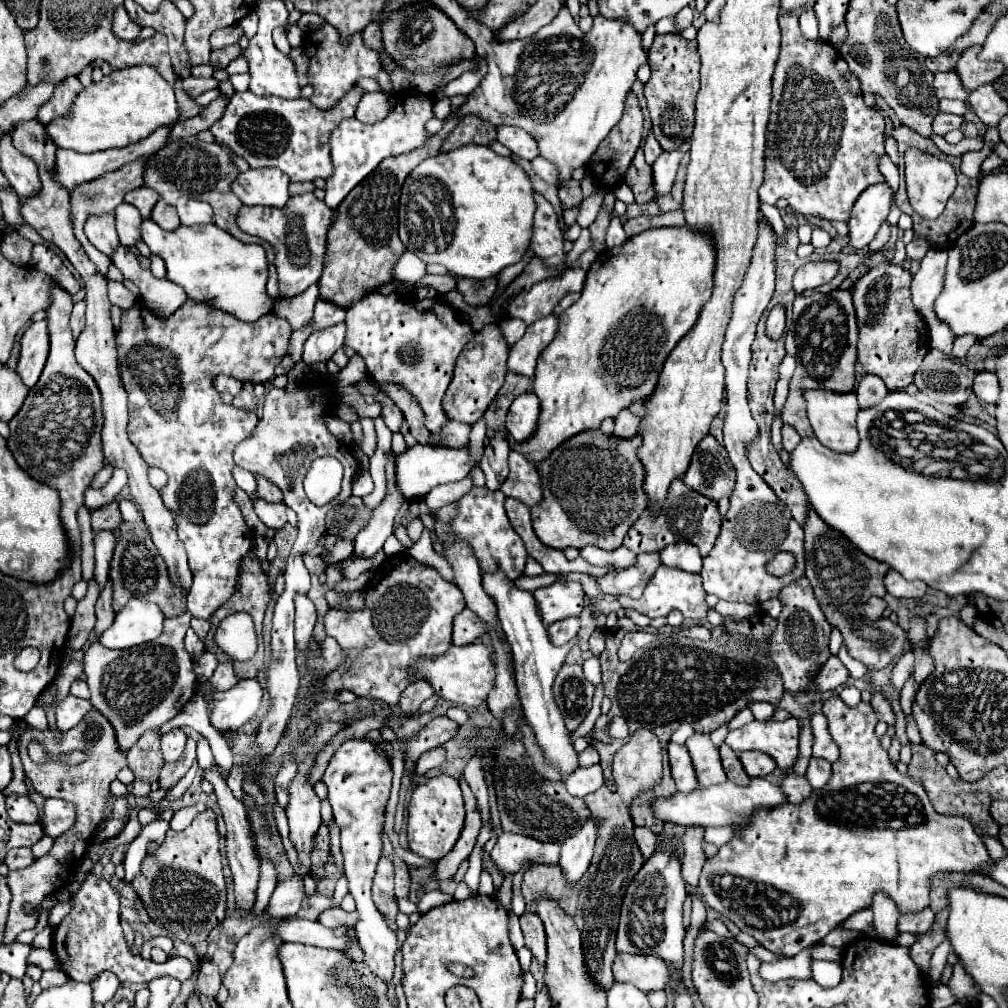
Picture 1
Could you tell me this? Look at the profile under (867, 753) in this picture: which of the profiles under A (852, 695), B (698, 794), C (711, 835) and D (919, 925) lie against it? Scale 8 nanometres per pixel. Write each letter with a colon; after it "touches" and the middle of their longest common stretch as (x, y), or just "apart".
A: touches (846, 703)
B: touches (753, 811)
C: touches (730, 838)
D: touches (914, 910)

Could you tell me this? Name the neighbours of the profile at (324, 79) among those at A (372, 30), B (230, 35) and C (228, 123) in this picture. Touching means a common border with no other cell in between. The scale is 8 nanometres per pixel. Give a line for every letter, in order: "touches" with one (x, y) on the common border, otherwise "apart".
A: touches (368, 45)
B: apart
C: touches (329, 107)

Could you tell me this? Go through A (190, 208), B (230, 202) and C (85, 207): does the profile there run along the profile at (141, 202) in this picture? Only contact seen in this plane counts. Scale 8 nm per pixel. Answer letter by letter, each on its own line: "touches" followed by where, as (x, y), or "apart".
A: apart
B: touches (153, 189)
C: touches (130, 190)

